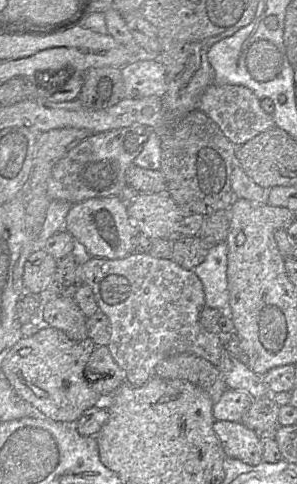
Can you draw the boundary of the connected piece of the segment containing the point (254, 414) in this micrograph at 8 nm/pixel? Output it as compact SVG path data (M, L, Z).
M271 395L253 399L240 422L260 438L274 439L280 427L278 422L279 407Z

